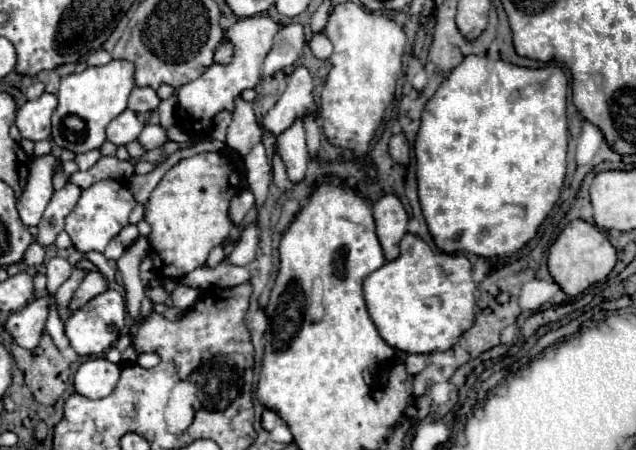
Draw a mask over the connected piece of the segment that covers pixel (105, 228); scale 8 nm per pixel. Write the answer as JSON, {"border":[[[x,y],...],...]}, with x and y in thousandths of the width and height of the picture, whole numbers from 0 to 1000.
{"border":[[[162,400],[146,409],[143,418],[127,427],[127,440],[118,458],[118,467],[105,480],[102,489],[102,516],[108,520],[115,551],[127,564],[134,560],[162,560],[165,547],[171,542],[171,533],[187,520],[187,511],[193,502],[200,502],[200,484],[206,476],[206,467],[212,462],[212,440],[203,427],[203,418],[197,413],[197,404],[187,400]]]}

